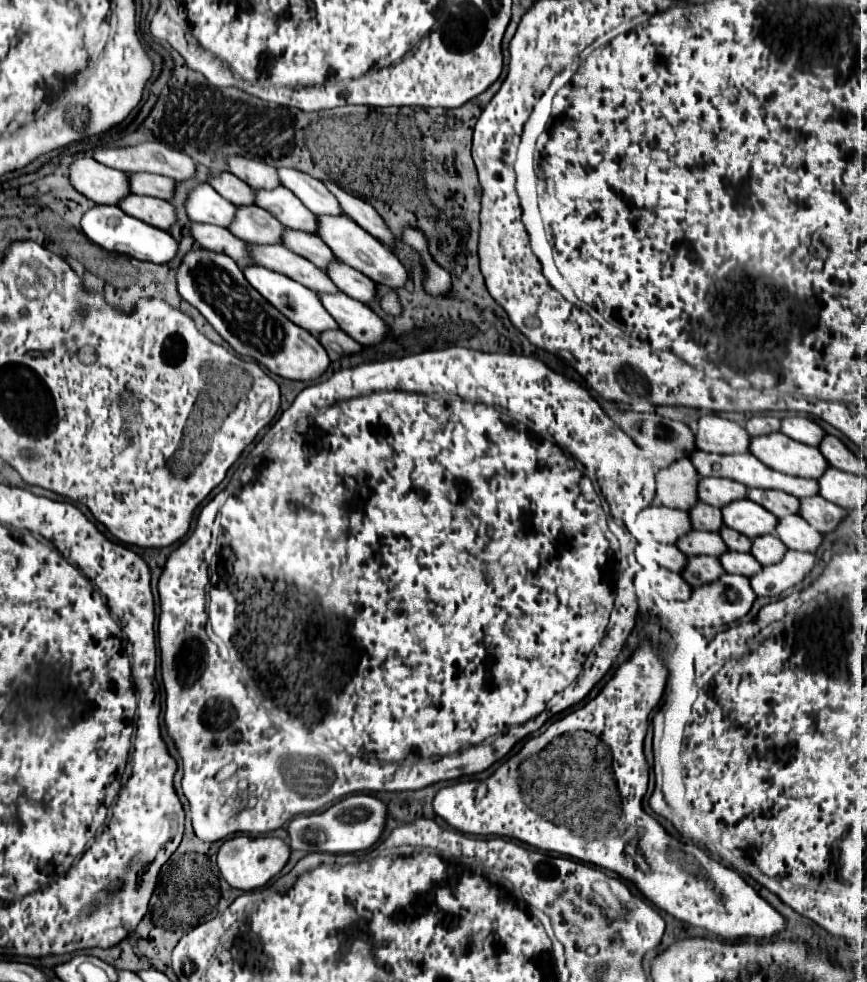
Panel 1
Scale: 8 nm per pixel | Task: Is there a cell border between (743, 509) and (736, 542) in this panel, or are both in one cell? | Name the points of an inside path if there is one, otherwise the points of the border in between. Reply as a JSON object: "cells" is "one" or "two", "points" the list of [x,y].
{"cells":"two","points":[[724,526],[730,527],[731,529],[734,529],[735,531],[738,531],[739,533],[746,535],[747,537],[749,537],[749,539],[752,540]]}

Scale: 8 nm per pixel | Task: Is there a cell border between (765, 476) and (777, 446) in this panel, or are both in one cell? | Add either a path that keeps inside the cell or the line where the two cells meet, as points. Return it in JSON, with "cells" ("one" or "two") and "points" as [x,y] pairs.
{"cells":"two","points":[[749,452],[755,455],[759,461],[771,467],[771,469],[797,477],[817,480]]}

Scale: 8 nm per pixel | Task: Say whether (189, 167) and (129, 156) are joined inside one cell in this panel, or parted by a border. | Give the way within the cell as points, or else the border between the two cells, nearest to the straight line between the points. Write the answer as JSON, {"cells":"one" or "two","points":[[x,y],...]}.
{"cells":"one","points":[[168,155]]}

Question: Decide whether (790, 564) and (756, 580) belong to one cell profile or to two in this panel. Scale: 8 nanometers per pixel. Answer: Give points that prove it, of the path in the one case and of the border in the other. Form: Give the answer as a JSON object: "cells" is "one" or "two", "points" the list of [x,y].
{"cells":"one","points":[[773,577]]}

